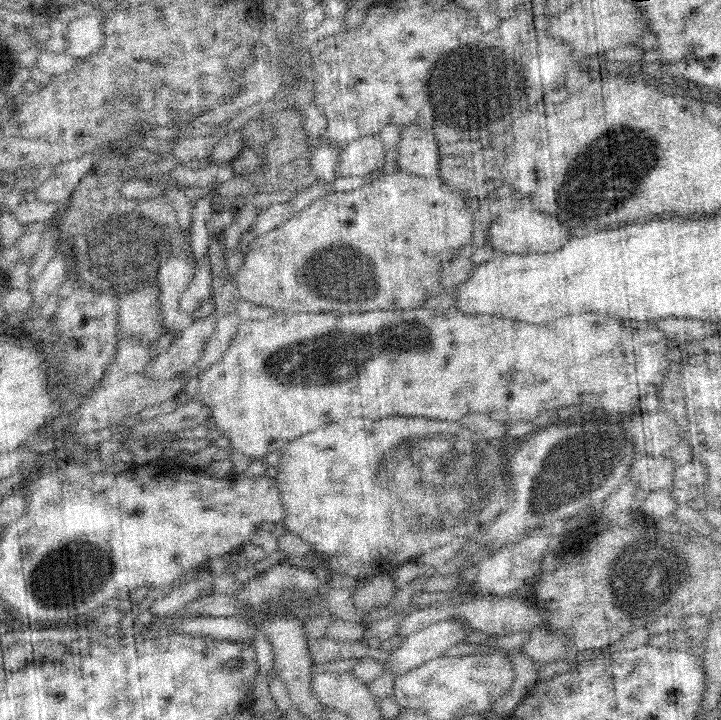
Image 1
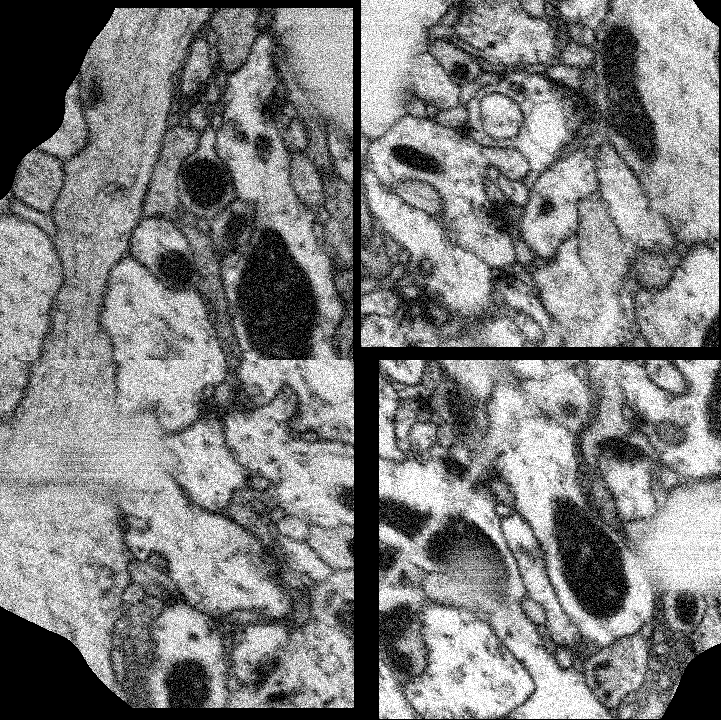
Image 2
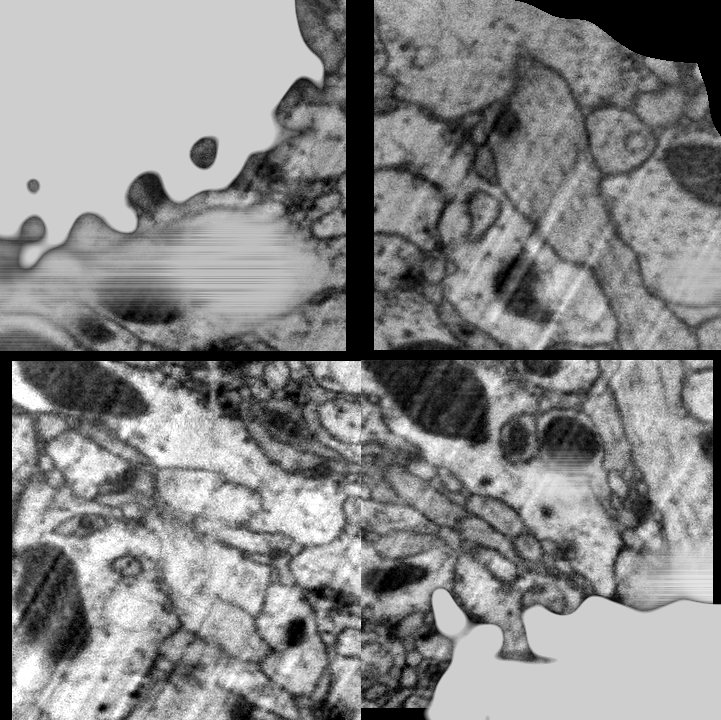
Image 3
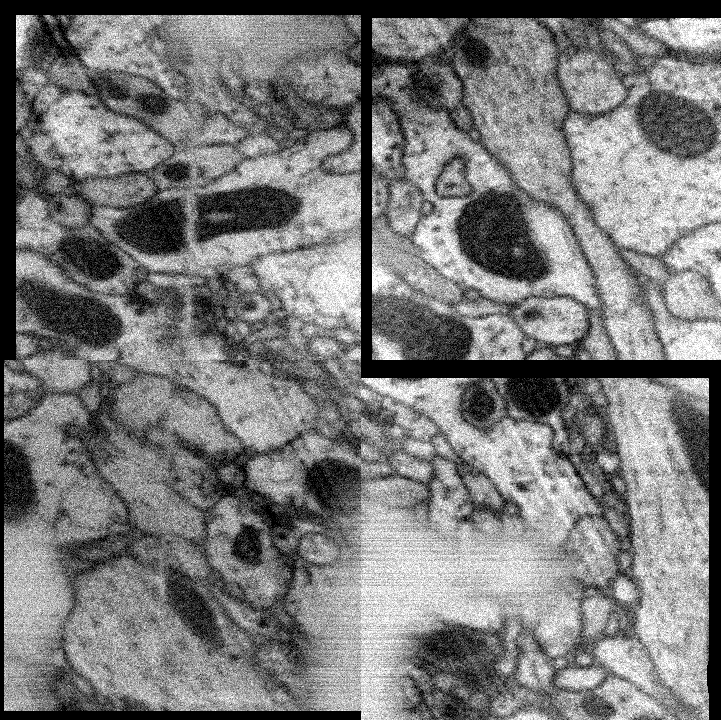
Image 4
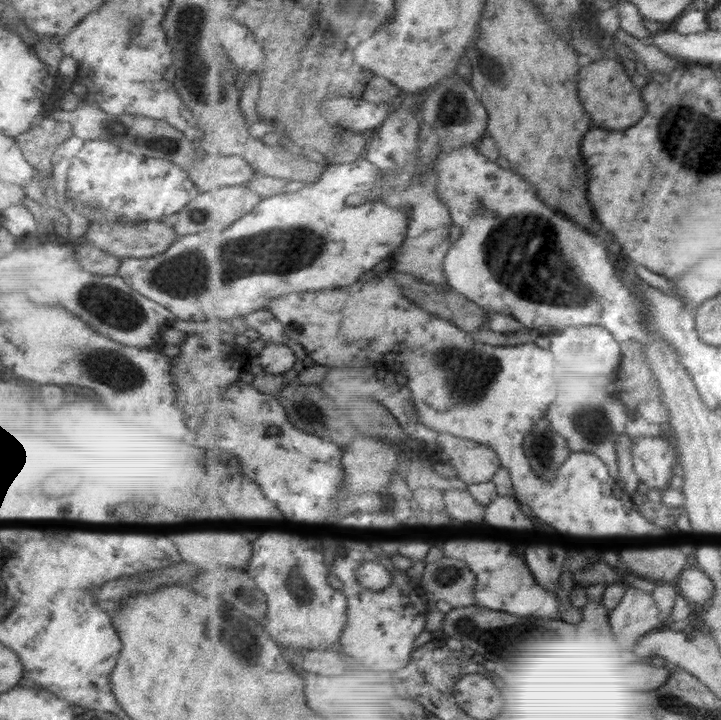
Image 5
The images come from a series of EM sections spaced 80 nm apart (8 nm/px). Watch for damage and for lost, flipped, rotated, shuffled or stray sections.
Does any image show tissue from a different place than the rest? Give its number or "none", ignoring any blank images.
1

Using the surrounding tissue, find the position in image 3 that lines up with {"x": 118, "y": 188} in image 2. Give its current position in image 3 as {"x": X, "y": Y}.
{"x": 635, "y": 386}

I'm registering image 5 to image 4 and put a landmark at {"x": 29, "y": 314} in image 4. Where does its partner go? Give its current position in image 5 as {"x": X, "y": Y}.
{"x": 56, "y": 364}

